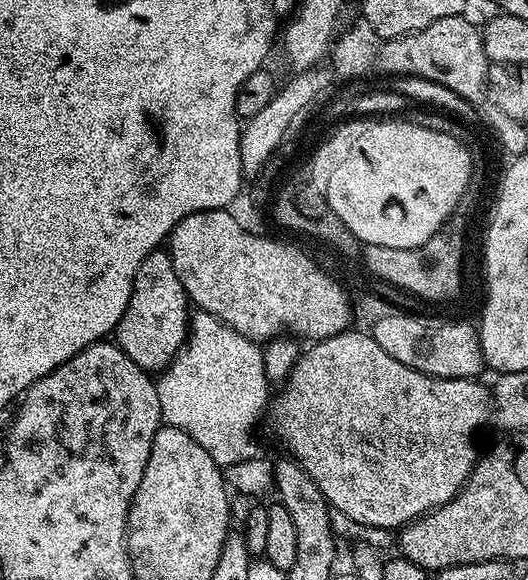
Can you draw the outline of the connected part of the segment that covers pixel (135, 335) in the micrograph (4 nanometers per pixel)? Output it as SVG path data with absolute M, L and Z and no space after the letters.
M163 249L153 250L137 269L129 305L113 332L114 342L142 371L162 373L187 342L187 307L189 308L189 300L173 269L170 254Z

